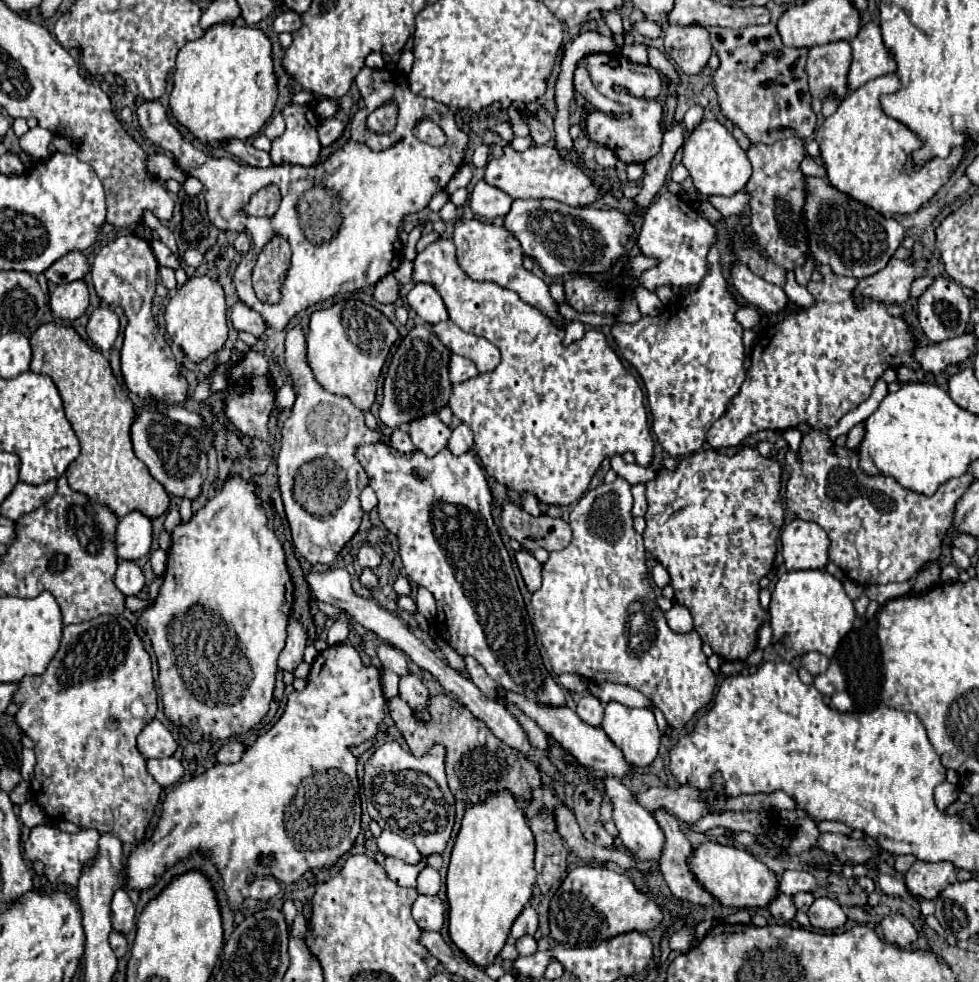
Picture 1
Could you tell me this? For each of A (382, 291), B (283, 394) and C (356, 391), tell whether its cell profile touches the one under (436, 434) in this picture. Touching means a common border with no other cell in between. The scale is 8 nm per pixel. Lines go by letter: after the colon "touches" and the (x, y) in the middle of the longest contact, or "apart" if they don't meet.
A: apart
B: apart
C: apart

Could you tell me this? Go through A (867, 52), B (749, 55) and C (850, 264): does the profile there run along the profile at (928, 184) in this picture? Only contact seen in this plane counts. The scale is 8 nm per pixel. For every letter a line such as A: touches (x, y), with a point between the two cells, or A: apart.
A: touches (870, 80)
B: touches (814, 130)
C: touches (856, 198)

